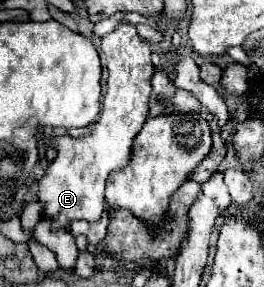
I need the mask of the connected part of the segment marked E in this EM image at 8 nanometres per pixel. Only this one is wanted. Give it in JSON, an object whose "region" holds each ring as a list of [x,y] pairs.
{"region":[[[122,22],[102,38],[102,54],[108,62],[108,82],[102,112],[92,124],[92,132],[88,136],[56,138],[56,160],[48,166],[44,178],[40,180],[38,198],[44,202],[44,214],[52,220],[54,228],[66,228],[74,220],[100,220],[108,174],[128,164],[132,142],[148,118],[148,100],[152,92],[150,78],[154,74],[150,42],[138,36],[134,24]]]}

